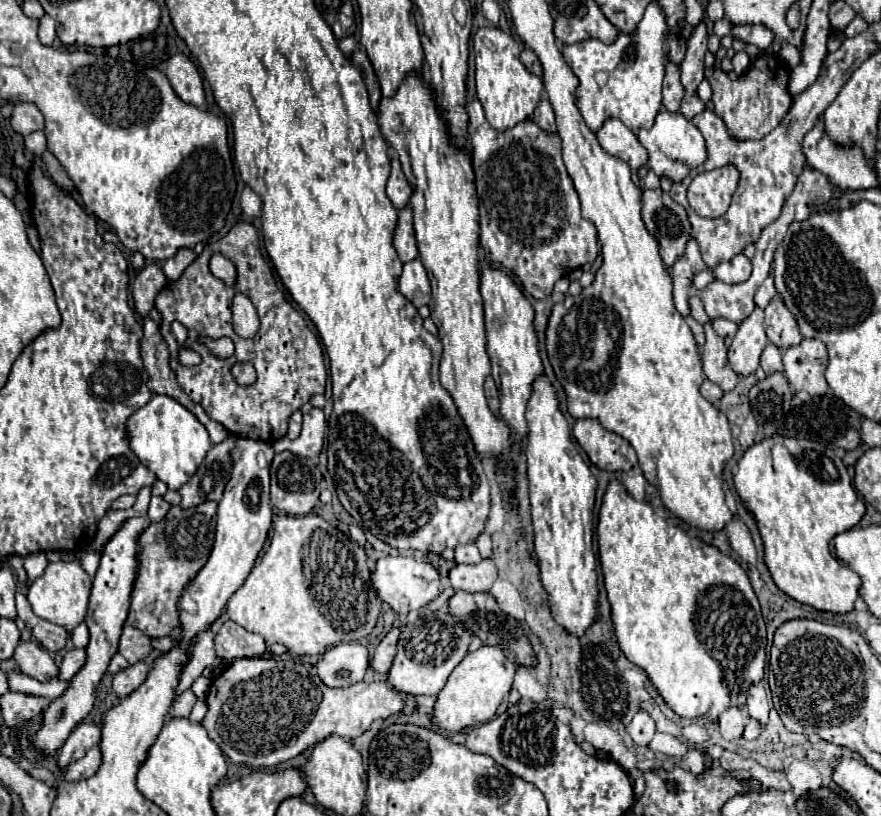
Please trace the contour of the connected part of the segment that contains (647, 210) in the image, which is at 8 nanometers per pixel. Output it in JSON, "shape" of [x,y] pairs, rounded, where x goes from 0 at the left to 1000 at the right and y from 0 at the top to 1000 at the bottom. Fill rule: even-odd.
{"shape":[[[750,230],[743,233],[730,233],[730,272],[737,282],[739,289],[743,289],[743,294],[748,297],[748,311],[755,326],[764,326],[766,319],[775,311],[778,306],[778,297],[784,289],[784,275],[780,270],[780,260],[775,252],[771,252],[757,235],[753,235]]]}

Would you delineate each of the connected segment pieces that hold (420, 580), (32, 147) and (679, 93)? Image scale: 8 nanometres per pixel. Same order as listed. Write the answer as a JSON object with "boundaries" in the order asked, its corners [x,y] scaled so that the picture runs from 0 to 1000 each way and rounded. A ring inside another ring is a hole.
{"boundaries":[[[[467,681],[432,684],[428,689],[426,703],[423,703],[423,718],[428,723],[428,730],[453,752],[464,752],[469,748],[478,748],[501,728],[498,701],[494,699],[494,694],[487,689],[476,689]]],[[[44,159],[44,162],[37,162],[37,164],[33,164],[31,169],[28,169],[28,179],[31,179],[31,184],[37,189],[37,191],[47,191],[49,186],[51,186],[51,164],[49,164],[49,159]]],[[[762,74],[755,78],[755,100],[753,100],[753,130],[759,137],[768,137],[775,120],[775,105],[771,98],[771,81]]]]}

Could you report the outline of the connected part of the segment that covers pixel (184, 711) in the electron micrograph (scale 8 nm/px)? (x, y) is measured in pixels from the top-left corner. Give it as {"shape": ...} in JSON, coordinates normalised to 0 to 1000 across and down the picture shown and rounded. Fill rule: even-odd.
{"shape":[[[210,846],[210,848],[199,858],[199,863],[196,863],[196,868],[194,868],[194,875],[196,875],[199,880],[215,877],[219,863],[221,863],[221,850],[219,850],[217,846]]]}

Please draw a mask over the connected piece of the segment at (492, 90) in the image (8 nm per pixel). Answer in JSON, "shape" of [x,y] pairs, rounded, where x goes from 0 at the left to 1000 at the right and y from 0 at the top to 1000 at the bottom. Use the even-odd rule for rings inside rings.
{"shape":[[[544,34],[537,42],[537,64],[539,64],[541,118],[544,118],[544,125],[548,127],[553,150],[569,162],[600,145],[612,125],[616,98],[603,91],[589,74],[589,66],[591,66],[589,47],[566,34]]]}

